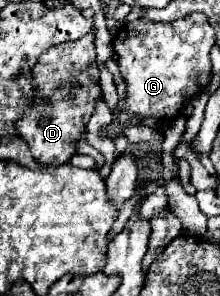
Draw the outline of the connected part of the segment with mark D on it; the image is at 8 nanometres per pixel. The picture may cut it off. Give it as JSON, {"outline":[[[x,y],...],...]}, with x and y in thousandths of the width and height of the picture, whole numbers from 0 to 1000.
{"outline":[[[409,105],[373,132],[227,159],[145,233],[173,321],[127,395],[91,402],[91,422],[109,422],[109,476],[127,483],[145,530],[209,564],[291,557],[345,517],[345,483],[427,375],[427,341],[464,321],[455,294],[436,294],[391,247],[391,220],[427,193],[427,111]]]}

